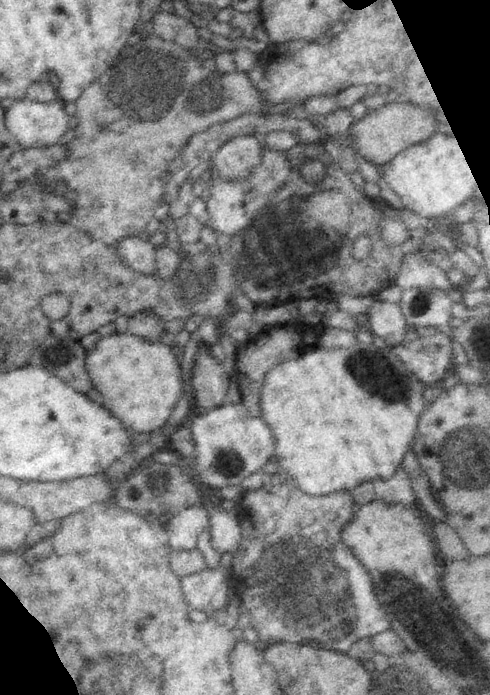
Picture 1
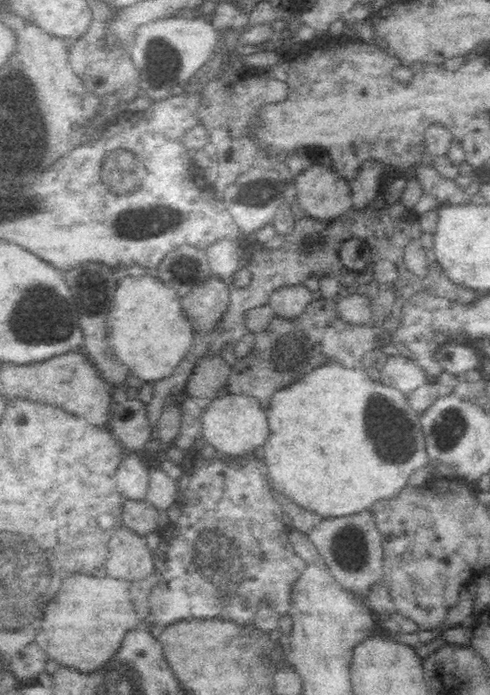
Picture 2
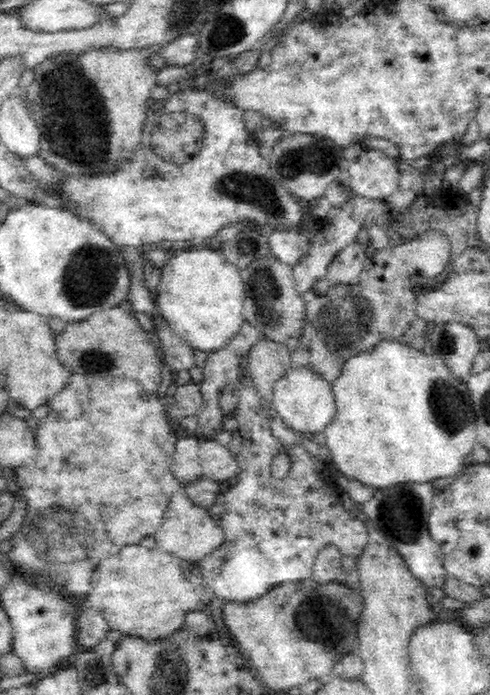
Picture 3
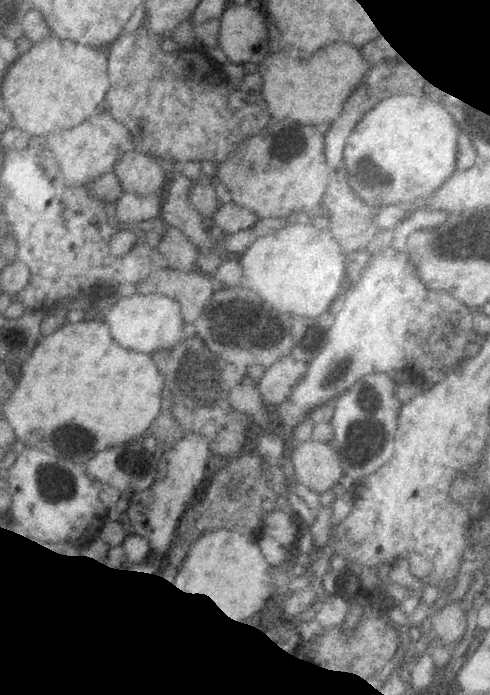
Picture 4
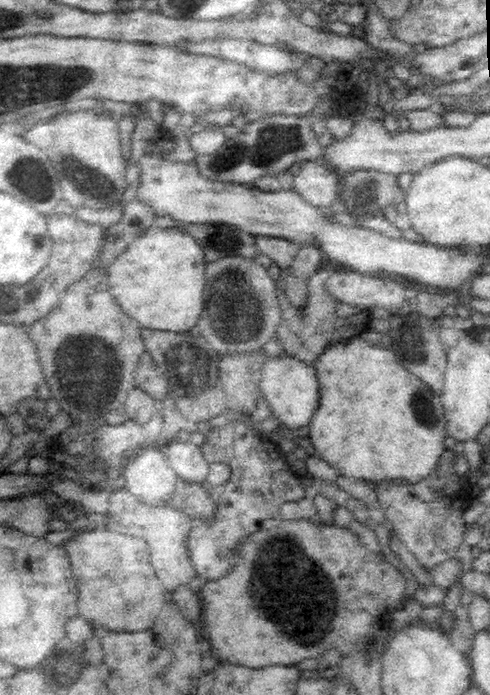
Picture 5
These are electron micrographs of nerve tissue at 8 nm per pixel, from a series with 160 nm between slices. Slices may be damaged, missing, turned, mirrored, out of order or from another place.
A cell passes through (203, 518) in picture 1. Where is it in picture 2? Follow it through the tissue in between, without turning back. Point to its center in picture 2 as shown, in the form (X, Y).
(132, 479)

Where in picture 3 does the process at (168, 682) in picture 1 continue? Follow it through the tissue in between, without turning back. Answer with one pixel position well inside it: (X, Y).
(142, 593)

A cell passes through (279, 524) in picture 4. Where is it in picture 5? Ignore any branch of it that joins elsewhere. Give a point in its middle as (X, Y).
(368, 193)

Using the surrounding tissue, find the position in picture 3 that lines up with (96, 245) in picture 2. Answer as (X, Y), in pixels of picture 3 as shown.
(152, 211)

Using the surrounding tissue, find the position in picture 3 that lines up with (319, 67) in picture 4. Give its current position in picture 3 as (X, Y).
(9, 367)

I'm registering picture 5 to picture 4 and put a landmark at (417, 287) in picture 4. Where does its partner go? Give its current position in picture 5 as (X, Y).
(115, 164)

